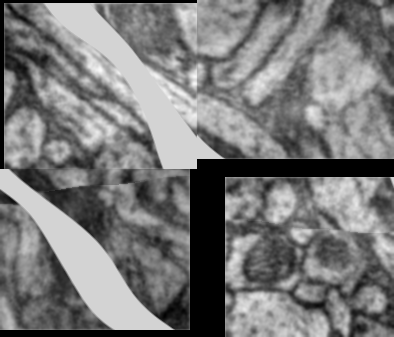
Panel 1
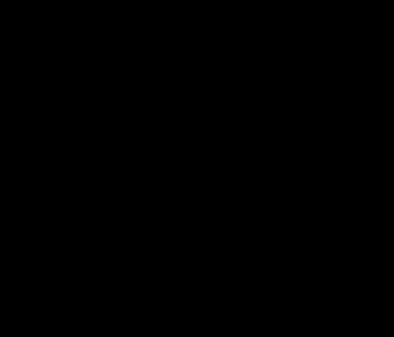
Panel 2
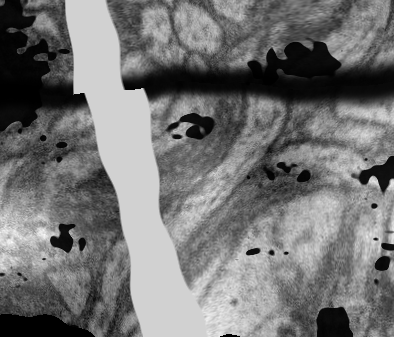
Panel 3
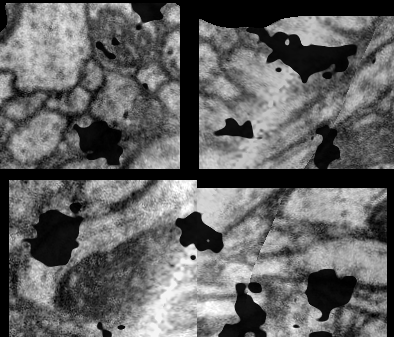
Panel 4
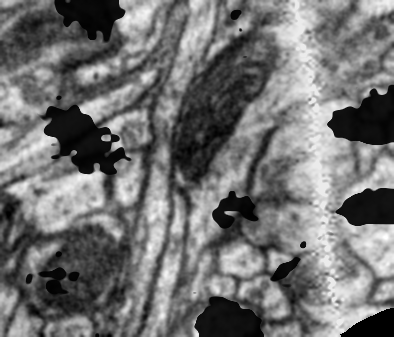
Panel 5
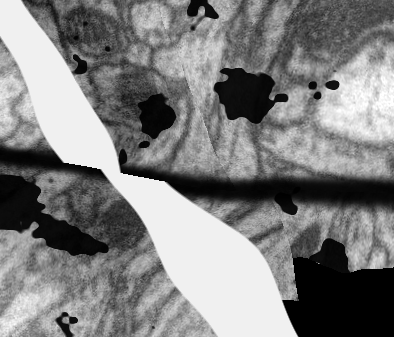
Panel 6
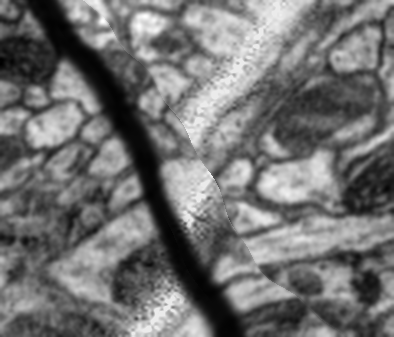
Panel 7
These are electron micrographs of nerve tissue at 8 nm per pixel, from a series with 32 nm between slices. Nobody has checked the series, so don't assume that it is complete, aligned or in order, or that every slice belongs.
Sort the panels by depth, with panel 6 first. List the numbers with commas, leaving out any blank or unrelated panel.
6, 1, 3, 4, 5, 7

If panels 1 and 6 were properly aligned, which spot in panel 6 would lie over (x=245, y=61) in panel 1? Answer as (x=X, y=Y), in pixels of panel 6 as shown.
(x=320, y=156)

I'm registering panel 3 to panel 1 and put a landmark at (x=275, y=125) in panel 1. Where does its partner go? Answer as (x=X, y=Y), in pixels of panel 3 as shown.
(x=248, y=186)

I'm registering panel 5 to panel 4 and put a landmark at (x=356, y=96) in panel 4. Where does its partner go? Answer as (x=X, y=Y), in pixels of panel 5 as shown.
(x=128, y=311)

